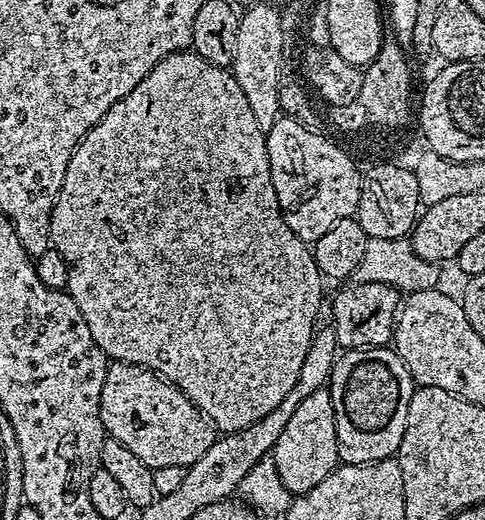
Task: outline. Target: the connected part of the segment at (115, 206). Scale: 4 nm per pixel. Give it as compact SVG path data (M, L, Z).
M191 51L171 53L169 57L162 59L162 63L158 63L154 67L154 71L150 71L150 75L146 75L146 79L142 79L142 83L138 83L138 87L134 87L134 91L130 91L130 95L118 99L118 103L114 103L114 107L110 107L110 111L106 111L106 115L102 115L100 122L84 136L82 143L78 143L78 147L70 159L70 167L66 167L66 179L62 179L62 191L54 203L54 211L50 215L48 240L51 248L56 249L58 255L65 260L66 267L69 269L69 283L66 292L72 296L74 303L78 303L78 311L82 311L82 319L86 319L86 327L90 327L90 335L94 335L94 343L98 343L101 351L112 361L142 365L146 369L152 369L155 373L159 373L171 385L178 387L182 391L182 395L186 395L186 399L190 399L190 403L194 403L194 407L200 409L200 414L212 424L213 429L221 434L242 431L246 427L250 427L250 423L258 423L262 419L266 419L266 415L270 415L270 411L274 411L274 407L278 407L278 403L282 403L282 399L286 399L286 395L294 388L294 383L298 383L300 368L310 351L312 335L318 328L316 316L320 313L320 300L324 297L326 281L320 276L309 242L298 239L298 235L294 235L294 231L290 231L290 227L286 223L284 210L280 208L278 195L274 191L274 183L270 179L270 159L266 147L265 130L258 127L258 122L255 121L254 114L250 111L250 103L246 103L246 95L242 95L242 87L238 87L235 77L228 69L218 67L214 63L206 63L206 59L202 59L197 53Z

